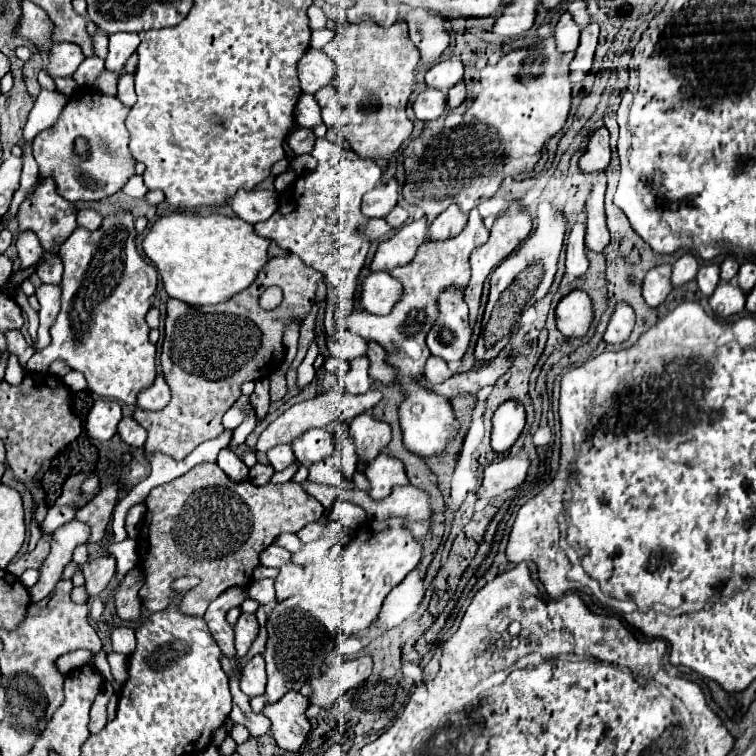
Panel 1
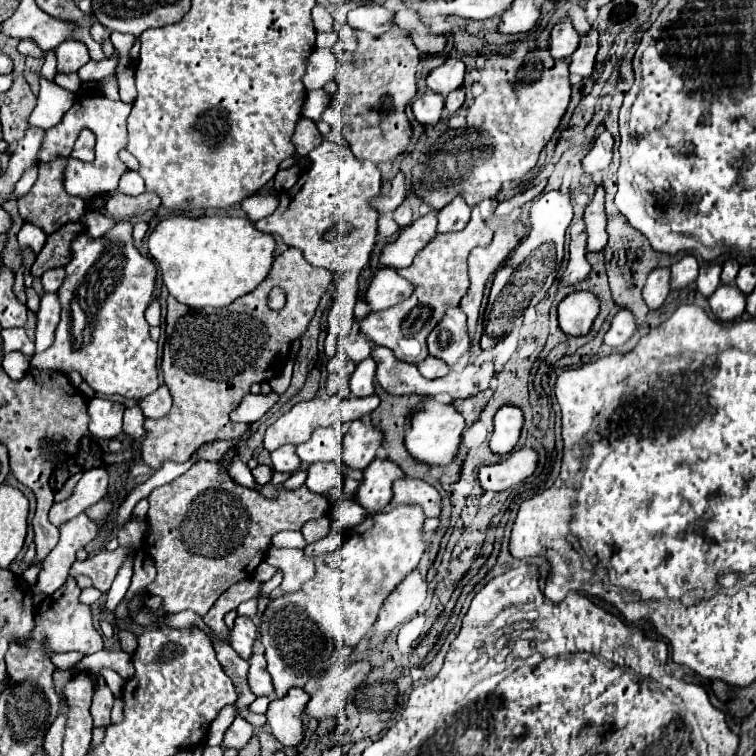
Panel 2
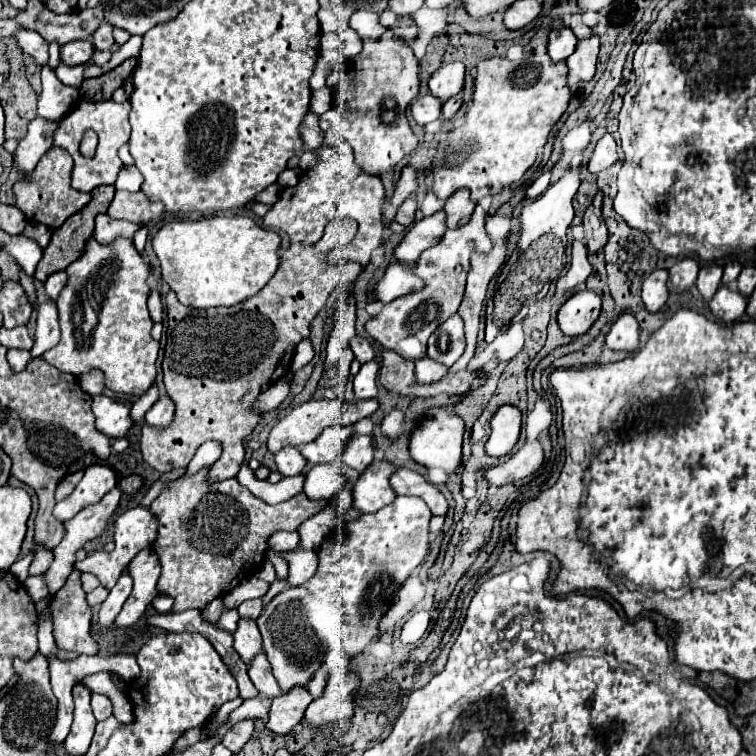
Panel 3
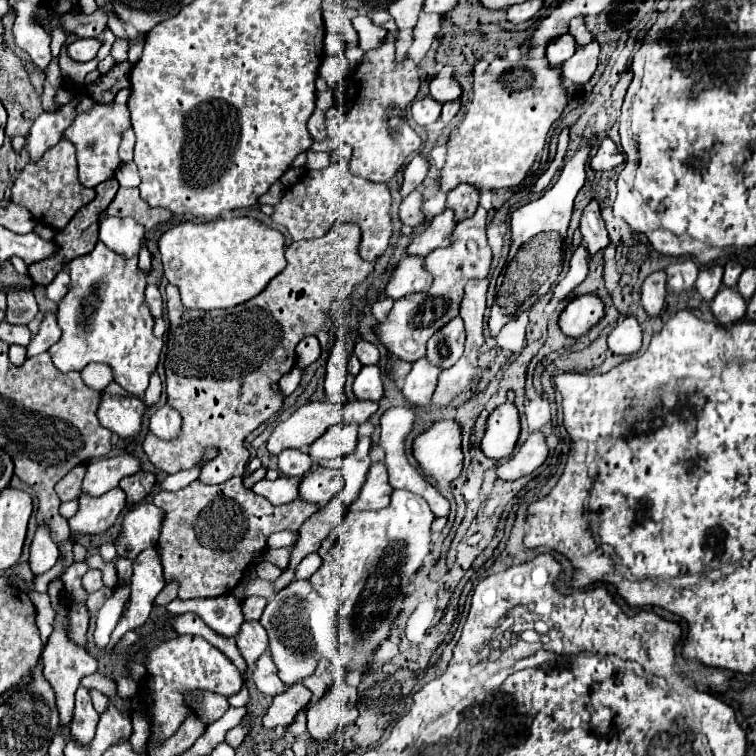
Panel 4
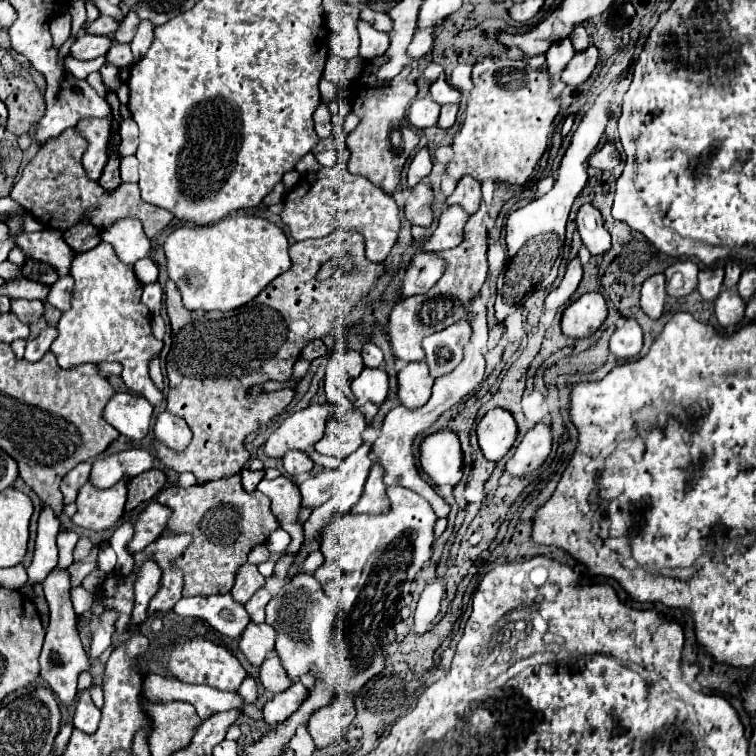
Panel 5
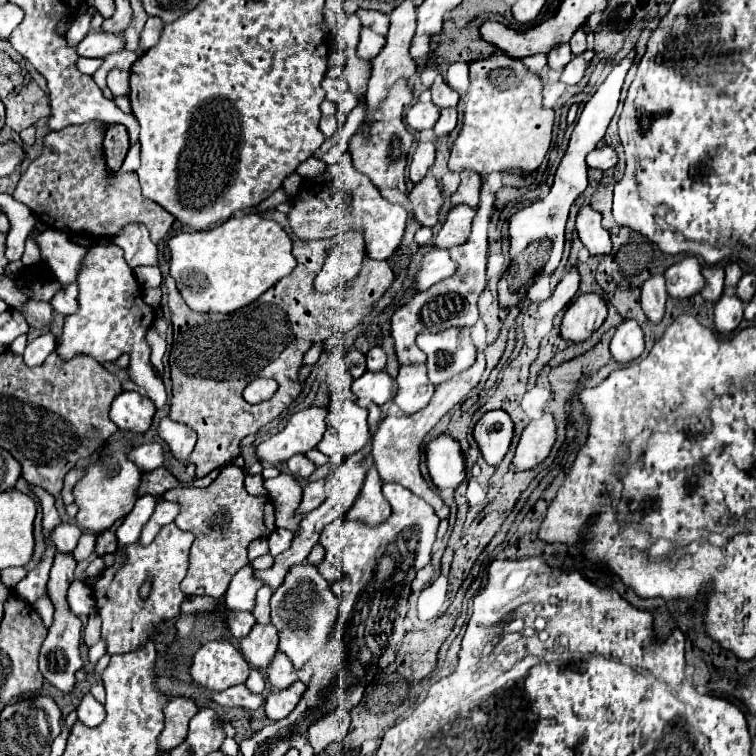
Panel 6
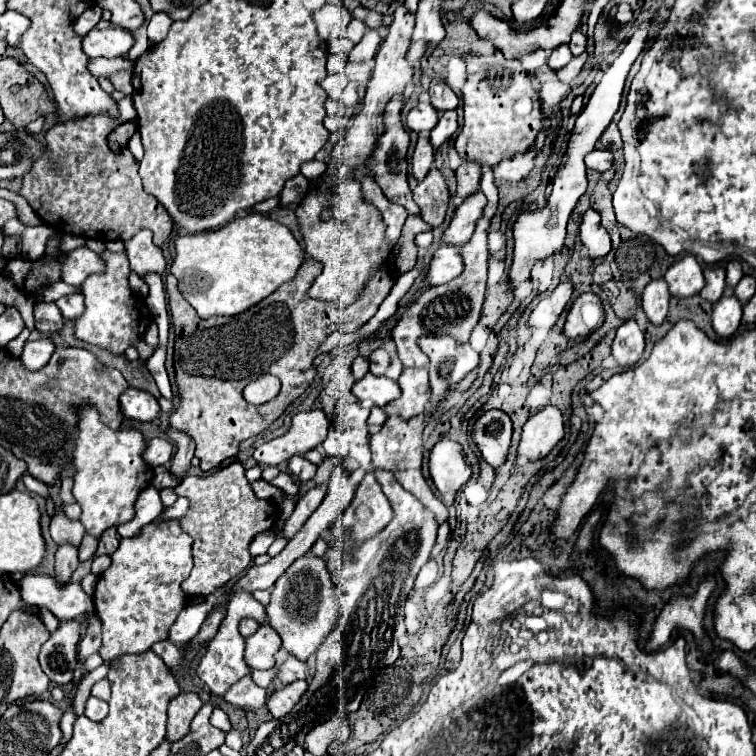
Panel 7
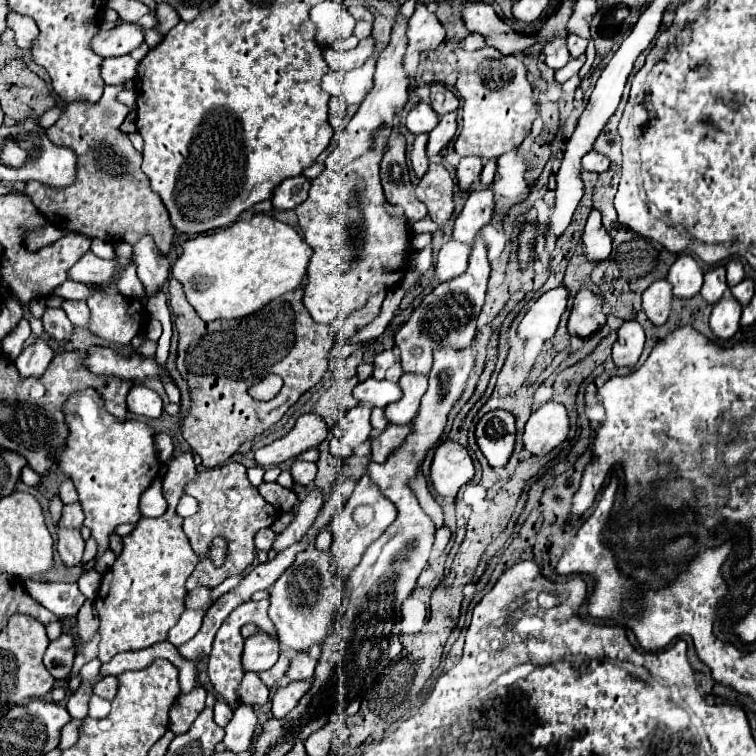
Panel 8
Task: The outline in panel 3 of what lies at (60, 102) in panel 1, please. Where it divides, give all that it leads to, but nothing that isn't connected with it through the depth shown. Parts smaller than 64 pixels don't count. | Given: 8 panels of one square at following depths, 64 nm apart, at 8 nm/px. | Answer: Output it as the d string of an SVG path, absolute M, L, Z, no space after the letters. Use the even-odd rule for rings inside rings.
M52 66L42 68L42 94L38 98L38 116L58 120L60 116L68 114L78 100L80 100L78 88L62 84Z

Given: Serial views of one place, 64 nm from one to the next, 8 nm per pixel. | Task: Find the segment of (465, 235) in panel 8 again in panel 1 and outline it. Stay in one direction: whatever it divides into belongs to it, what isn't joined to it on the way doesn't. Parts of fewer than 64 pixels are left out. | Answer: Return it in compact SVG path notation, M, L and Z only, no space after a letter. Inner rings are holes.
M426 218L406 224L400 232L396 232L392 238L388 238L386 242L382 242L378 246L376 256L370 264L370 270L390 272L402 264L410 264L410 260L414 258L420 244L426 242L428 230L430 230L430 226L428 226Z

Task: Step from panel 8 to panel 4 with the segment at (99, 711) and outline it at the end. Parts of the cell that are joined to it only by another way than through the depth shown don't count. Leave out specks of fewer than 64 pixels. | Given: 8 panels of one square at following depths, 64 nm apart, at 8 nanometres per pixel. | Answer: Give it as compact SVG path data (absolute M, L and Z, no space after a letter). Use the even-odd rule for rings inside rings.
M78 688L74 720L72 720L70 732L80 744L88 744L94 738L96 724L98 724L98 712L94 710L94 706L90 702L90 694L86 688Z

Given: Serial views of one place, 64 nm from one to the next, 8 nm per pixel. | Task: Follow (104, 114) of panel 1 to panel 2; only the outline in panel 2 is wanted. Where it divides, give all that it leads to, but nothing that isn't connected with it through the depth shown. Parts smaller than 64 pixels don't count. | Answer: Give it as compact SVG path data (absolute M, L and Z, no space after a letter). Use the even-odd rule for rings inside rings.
M78 96L74 106L64 114L64 118L46 130L46 138L40 150L40 160L50 162L54 156L68 156L68 166L64 174L64 186L66 192L72 196L84 196L92 198L100 192L114 192L118 188L120 176L128 170L124 162L118 158L118 152L126 148L128 130L126 130L126 118L130 114L130 104L126 102L114 102L106 96ZM82 128L90 128L96 134L96 158L94 162L82 162L76 158L70 158L74 142Z

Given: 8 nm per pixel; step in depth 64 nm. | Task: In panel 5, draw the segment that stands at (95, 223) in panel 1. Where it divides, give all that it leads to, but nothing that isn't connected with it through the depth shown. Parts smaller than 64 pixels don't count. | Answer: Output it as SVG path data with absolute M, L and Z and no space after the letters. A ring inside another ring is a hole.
M134 218L112 224L106 232L102 232L102 240L114 246L124 264L134 264L142 258L150 258L152 254L152 242L148 240L140 220Z

